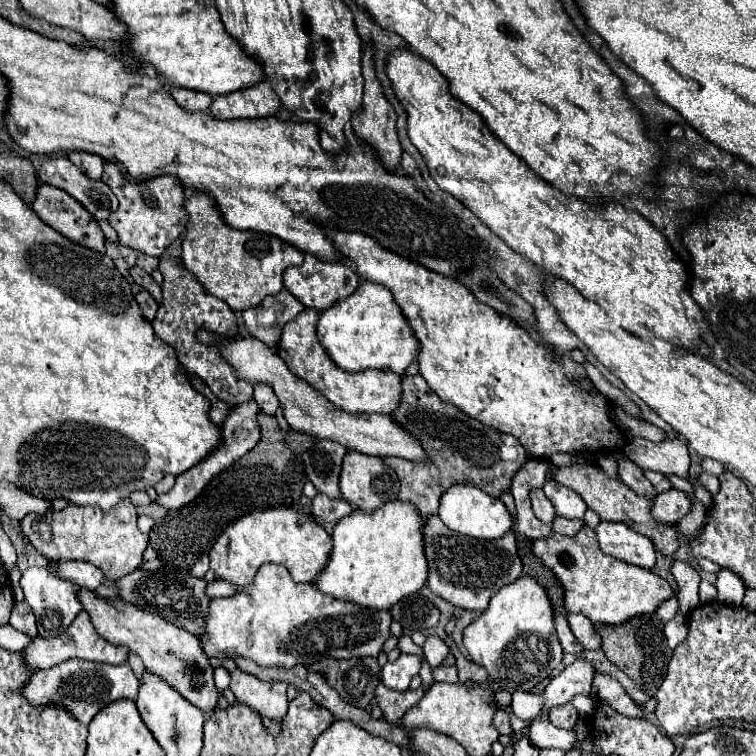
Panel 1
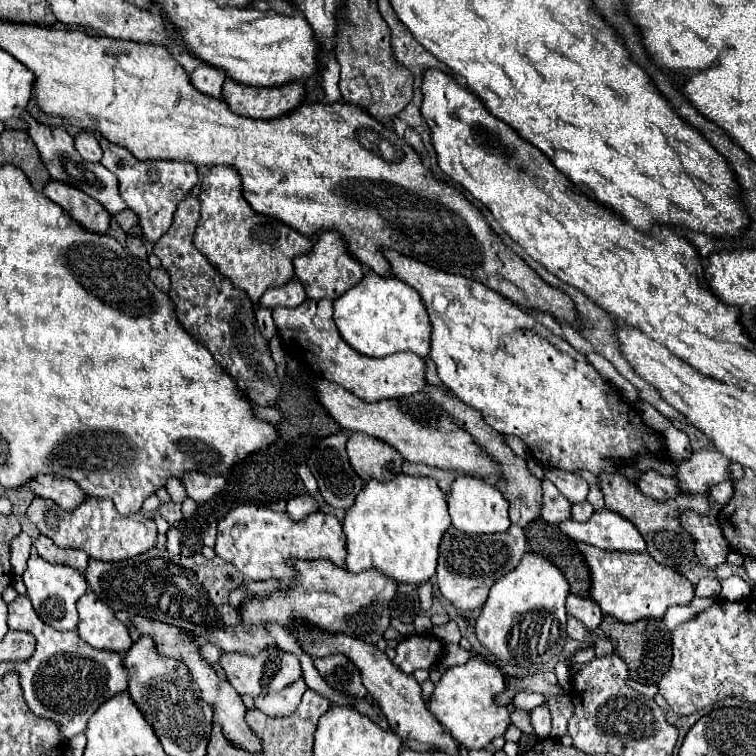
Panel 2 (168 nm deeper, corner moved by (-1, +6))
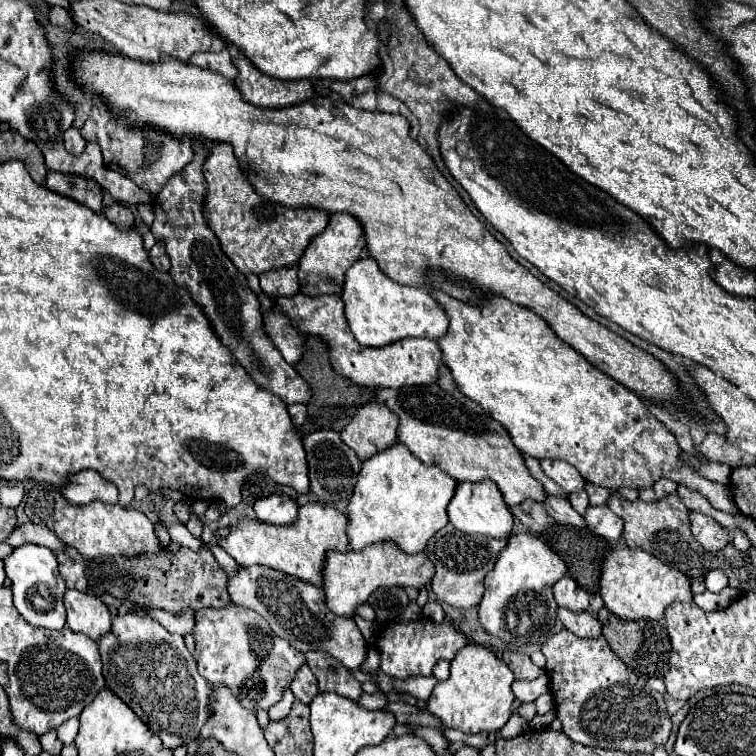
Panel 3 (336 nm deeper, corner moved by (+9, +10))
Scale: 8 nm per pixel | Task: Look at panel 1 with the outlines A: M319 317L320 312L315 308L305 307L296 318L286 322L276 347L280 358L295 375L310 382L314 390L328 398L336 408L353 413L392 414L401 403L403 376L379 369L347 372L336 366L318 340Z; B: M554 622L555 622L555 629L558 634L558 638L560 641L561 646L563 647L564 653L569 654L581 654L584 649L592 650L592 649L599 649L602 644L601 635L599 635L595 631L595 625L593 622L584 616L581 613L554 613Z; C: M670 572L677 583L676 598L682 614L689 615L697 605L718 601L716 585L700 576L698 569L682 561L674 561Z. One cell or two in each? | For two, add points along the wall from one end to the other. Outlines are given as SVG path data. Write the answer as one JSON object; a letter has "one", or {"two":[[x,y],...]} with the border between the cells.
{"A":"one","B":{"two":[[566,615],[566,620],[572,634],[584,648]]},"C":{"two":[[703,578],[698,585],[697,591],[700,603]]}}

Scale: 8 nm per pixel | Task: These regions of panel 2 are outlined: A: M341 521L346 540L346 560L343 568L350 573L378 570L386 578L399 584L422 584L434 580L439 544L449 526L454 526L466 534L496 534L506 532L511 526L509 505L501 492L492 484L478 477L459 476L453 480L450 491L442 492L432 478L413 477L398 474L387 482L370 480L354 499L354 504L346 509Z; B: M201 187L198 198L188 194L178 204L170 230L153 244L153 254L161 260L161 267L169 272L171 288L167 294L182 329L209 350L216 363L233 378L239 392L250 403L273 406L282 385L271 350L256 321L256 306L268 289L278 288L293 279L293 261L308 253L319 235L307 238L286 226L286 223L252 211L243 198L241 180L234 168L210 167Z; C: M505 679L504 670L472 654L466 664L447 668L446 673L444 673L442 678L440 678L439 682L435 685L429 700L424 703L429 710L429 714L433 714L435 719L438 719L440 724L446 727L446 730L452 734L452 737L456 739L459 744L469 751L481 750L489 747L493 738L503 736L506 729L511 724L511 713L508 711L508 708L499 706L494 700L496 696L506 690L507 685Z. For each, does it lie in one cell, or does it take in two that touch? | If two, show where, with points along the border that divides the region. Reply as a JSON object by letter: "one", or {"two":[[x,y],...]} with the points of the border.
{"A":{"two":[[447,493],[446,508],[451,525]]},"B":{"two":[[196,199],[200,209],[193,245],[235,287],[243,290],[255,306]]},"C":"one"}

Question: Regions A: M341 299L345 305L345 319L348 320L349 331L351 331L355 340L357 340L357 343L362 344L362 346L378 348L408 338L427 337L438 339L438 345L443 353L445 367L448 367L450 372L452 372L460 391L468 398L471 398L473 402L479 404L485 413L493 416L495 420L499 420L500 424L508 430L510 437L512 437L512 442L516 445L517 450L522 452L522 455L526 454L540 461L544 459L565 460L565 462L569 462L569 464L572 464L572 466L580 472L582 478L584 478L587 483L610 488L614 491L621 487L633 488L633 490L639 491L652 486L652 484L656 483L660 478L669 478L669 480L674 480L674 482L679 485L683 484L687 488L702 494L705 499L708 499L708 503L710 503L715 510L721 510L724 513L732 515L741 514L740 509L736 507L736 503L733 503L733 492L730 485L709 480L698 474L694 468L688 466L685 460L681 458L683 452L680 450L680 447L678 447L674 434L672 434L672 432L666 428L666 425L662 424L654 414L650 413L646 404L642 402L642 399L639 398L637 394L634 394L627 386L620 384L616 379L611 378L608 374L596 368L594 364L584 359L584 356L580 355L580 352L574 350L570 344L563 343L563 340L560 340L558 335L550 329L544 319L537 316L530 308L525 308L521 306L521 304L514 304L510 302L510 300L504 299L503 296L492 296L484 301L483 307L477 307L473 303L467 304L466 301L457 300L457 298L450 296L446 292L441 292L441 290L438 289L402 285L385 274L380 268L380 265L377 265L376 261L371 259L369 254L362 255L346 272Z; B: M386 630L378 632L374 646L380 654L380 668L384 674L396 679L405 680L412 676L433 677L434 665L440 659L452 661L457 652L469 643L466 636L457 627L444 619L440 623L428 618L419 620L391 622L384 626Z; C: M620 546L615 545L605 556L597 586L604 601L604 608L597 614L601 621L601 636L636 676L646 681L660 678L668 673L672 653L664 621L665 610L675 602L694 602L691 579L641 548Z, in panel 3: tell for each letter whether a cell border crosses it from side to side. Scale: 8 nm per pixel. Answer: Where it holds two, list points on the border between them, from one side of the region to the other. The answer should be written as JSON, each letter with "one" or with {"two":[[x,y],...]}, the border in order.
{"A":{"two":[[429,289],[428,291],[444,309],[449,320],[447,329],[439,339]]},"B":"one","C":{"two":[[604,607],[606,606],[613,613],[624,619],[663,620]]}}

